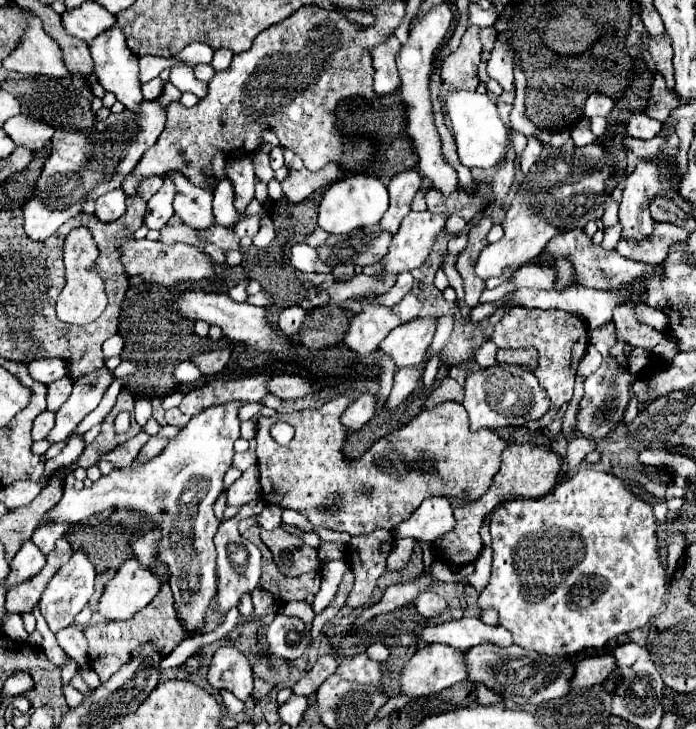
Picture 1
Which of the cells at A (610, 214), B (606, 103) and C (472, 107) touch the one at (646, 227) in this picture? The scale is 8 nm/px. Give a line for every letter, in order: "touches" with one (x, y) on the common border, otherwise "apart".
A: touches (618, 212)
B: apart
C: apart

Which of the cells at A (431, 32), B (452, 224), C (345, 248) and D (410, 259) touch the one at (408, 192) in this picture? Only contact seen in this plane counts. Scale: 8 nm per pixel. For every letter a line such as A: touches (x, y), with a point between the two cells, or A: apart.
A: touches (421, 175)
B: apart
C: touches (383, 229)
D: touches (401, 222)

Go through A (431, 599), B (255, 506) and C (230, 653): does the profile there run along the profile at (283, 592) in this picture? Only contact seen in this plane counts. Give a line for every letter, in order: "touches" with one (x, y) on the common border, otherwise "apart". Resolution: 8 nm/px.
A: apart
B: touches (260, 553)
C: apart

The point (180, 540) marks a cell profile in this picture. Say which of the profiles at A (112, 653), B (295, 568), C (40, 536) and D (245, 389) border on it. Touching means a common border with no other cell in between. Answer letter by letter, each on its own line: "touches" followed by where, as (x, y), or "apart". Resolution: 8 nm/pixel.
A: touches (180, 623)
B: apart
C: touches (55, 522)
D: touches (217, 404)

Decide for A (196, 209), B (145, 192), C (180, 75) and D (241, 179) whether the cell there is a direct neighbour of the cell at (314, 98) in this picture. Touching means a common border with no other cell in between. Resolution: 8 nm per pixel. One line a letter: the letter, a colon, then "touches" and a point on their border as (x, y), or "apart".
A: touches (187, 178)
B: touches (144, 178)
C: touches (207, 91)
D: touches (237, 155)

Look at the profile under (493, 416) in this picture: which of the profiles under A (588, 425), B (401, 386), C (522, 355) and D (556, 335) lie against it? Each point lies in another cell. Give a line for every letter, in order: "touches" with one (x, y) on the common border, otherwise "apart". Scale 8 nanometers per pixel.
A: apart
B: apart
C: touches (515, 364)
D: touches (548, 398)

